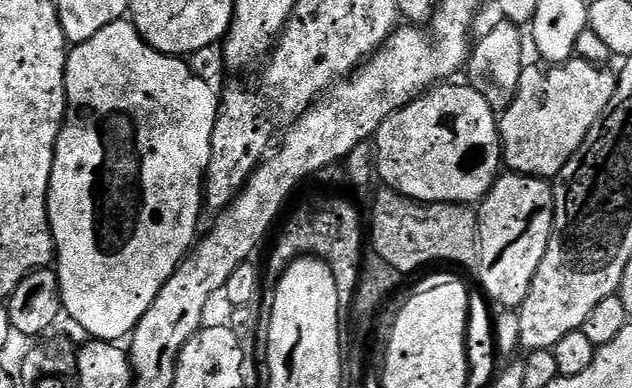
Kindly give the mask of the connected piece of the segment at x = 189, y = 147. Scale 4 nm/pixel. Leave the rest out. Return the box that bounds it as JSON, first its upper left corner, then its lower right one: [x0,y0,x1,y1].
[48,18,222,342]

